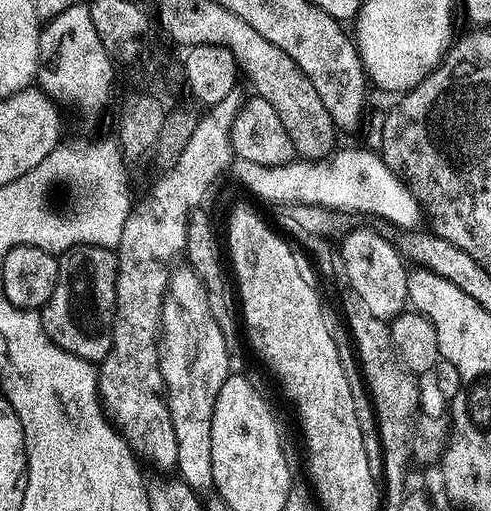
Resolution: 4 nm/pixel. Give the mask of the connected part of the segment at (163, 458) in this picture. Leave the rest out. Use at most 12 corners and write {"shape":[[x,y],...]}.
{"shape":[[233,90],[129,215],[97,390],[126,442],[177,461],[161,375],[169,265],[228,171]]}

